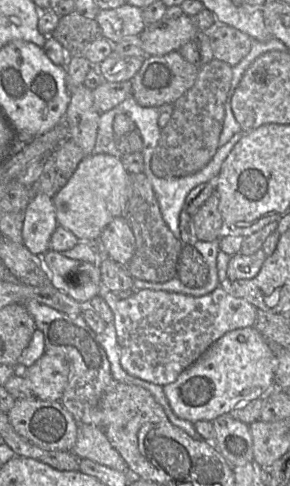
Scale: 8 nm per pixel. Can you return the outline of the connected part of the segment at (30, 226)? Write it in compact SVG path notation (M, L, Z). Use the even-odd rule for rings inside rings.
M35 194L24 210L22 244L31 253L42 256L50 249L50 237L57 226L52 197Z

